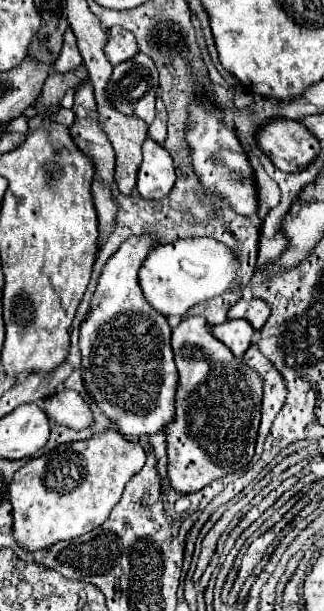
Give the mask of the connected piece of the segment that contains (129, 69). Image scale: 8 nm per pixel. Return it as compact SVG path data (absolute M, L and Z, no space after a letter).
M137 53L133 59L113 67L107 95L125 115L137 115L147 125L155 119L155 99L159 91L159 71L149 55Z

